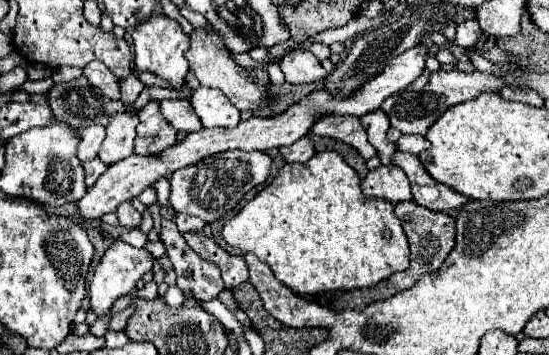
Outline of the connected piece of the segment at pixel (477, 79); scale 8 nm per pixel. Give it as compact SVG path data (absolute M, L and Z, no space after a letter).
M425 69L409 87L393 93L381 105L381 111L389 117L391 127L399 129L401 133L419 133L425 131L435 123L435 119L445 113L449 107L475 99L481 91L497 91L503 85L513 85L511 77L495 77L491 73L459 73L459 71L429 71Z

